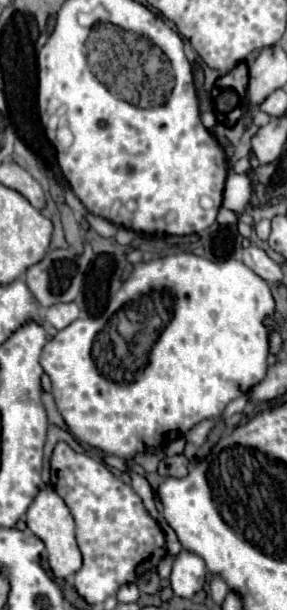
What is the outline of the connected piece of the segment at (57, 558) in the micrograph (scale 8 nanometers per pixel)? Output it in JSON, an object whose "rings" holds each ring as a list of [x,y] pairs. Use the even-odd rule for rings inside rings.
{"rings":[[[50,425],[47,432],[47,444],[44,446],[44,458],[43,458],[43,471],[42,481],[43,487],[40,490],[40,494],[34,498],[32,506],[28,508],[26,512],[26,524],[28,528],[46,544],[46,554],[48,554],[48,562],[50,562],[50,568],[52,568],[52,574],[56,578],[70,578],[74,572],[80,570],[82,566],[82,554],[78,550],[78,544],[76,544],[76,538],[74,538],[74,518],[66,506],[66,502],[52,490],[52,484],[50,481],[50,463],[49,459],[53,452],[53,449],[57,442],[65,441],[75,451],[82,452],[82,447],[74,440],[74,438],[66,431],[58,428],[55,425]]]}

